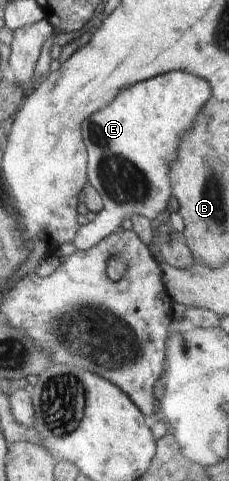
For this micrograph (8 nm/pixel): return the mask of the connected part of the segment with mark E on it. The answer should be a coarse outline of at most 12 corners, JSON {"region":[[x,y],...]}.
{"region":[[170,71],[81,123],[103,210],[71,244],[172,209],[169,163],[211,99]]}

